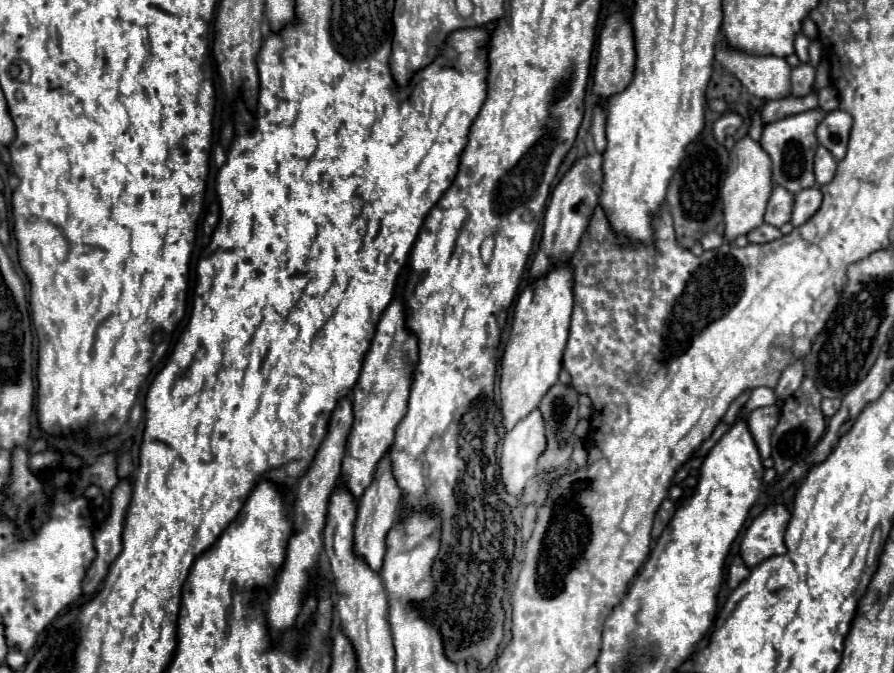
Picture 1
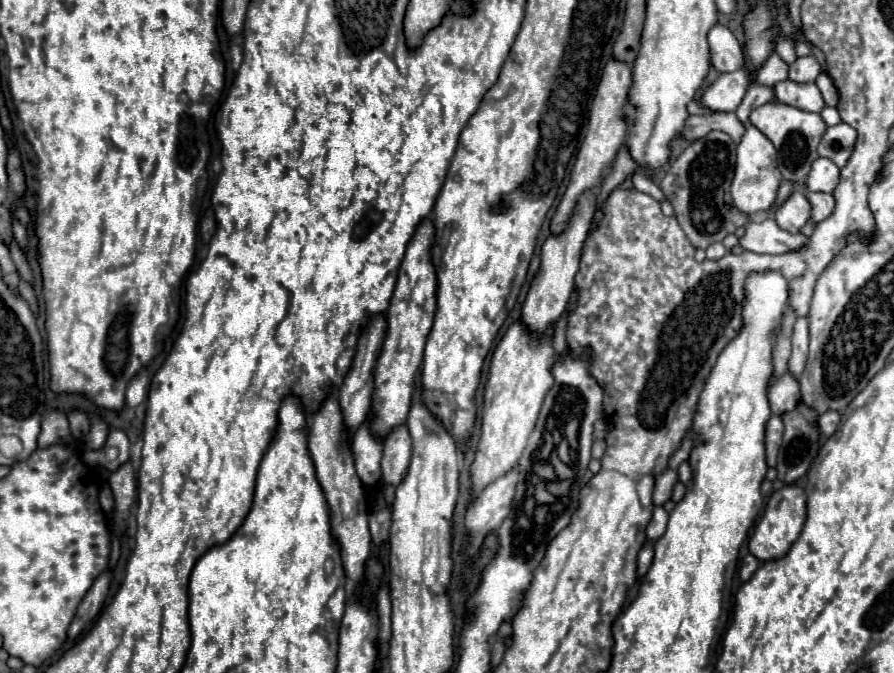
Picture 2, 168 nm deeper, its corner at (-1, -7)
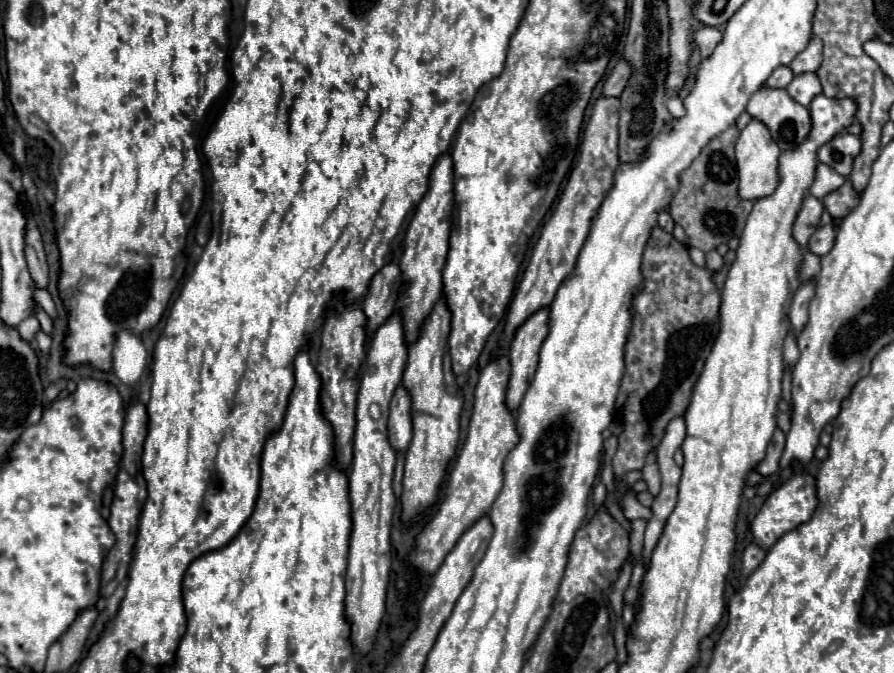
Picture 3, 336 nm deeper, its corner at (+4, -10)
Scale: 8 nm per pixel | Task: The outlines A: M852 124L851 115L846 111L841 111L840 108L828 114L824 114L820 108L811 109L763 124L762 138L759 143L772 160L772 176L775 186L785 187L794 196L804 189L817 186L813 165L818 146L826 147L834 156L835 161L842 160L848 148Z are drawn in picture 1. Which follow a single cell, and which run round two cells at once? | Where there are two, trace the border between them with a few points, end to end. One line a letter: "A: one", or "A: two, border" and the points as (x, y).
A: two, border (825, 114), (815, 129), (816, 140), (819, 144)

